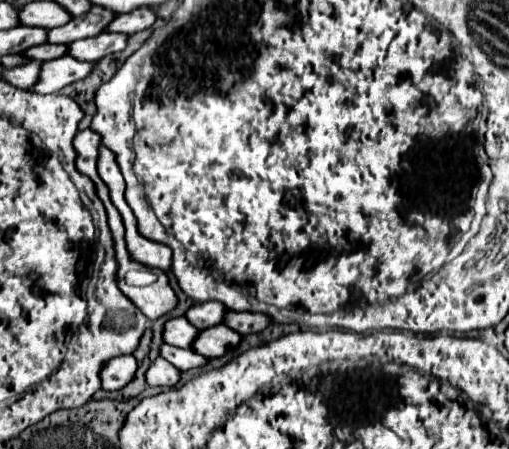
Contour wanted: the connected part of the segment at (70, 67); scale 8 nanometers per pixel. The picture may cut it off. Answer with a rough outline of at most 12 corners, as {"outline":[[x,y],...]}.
{"outline":[[69,54],[43,62],[35,92],[59,92],[89,76],[97,62]]}

